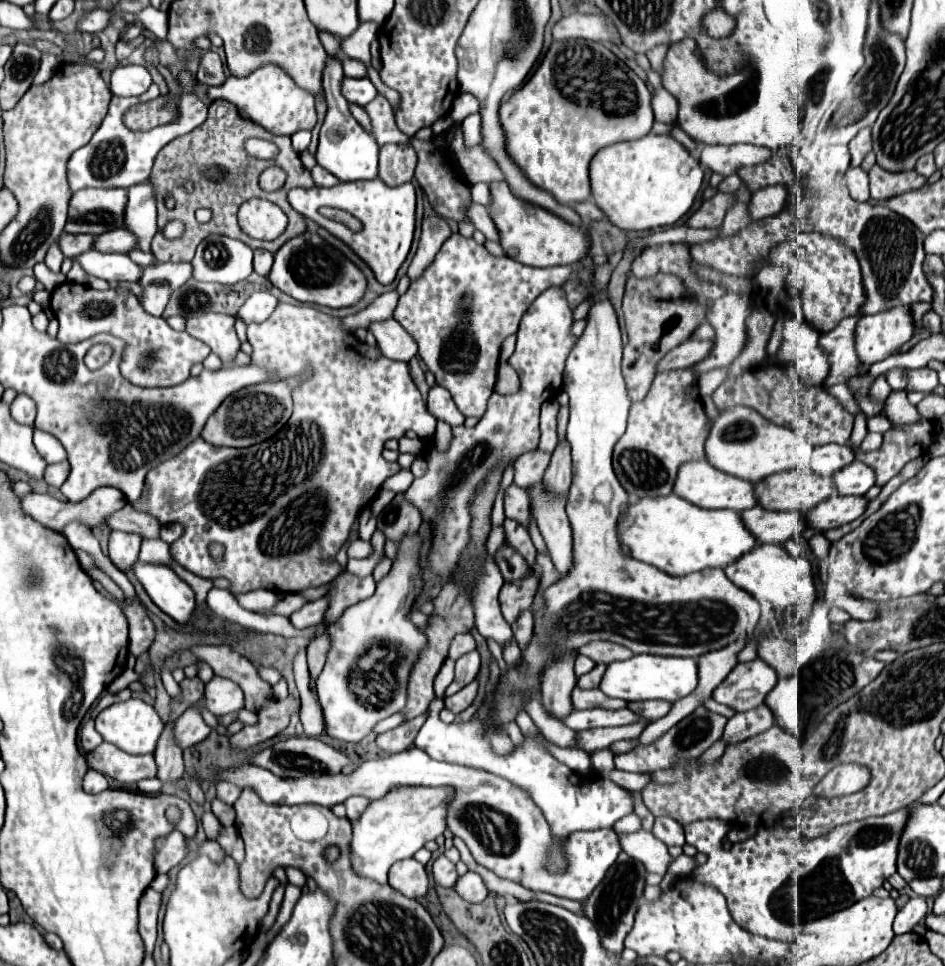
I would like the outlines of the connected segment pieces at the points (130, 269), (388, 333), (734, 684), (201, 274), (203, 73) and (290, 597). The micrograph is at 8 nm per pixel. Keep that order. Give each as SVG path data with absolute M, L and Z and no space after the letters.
M91 250L83 252L77 260L87 274L107 282L139 282L139 276L143 276L143 268L137 266L127 254L103 254L99 250Z
M393 318L385 322L371 322L369 332L373 332L373 336L377 338L381 354L391 360L409 362L417 354L415 340Z
M753 660L735 666L729 676L715 688L713 698L735 712L747 712L765 702L767 694L777 684L777 672L763 660Z
M211 234L197 246L191 264L195 278L201 282L237 284L253 272L253 250L241 240Z
M207 52L205 56L200 57L197 80L208 86L220 86L225 82L223 64L215 52Z
M287 594L281 602L279 602L279 606L273 610L275 614L285 614L285 616L291 616L293 612L297 612L303 604L307 604L309 600L307 598L303 598L301 594Z

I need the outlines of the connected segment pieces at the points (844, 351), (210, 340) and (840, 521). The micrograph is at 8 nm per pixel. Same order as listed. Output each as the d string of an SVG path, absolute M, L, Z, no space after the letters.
M849 318L849 320L843 320L835 330L819 336L819 348L825 352L829 360L829 374L823 380L823 386L851 414L857 412L857 406L853 406L853 394L847 388L845 380L847 376L855 376L857 368L861 368L861 362L853 348L855 324L857 324L857 318Z
M203 312L203 316L189 316L185 330L193 338L205 342L211 352L221 356L223 364L231 364L241 346L233 324L235 318L229 314Z
M831 496L807 514L807 524L819 530L837 528L853 522L867 510L865 496Z

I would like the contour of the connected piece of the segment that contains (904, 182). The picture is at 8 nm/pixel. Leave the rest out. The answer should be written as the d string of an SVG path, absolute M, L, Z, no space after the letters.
M875 164L867 174L869 174L869 184L871 184L871 198L879 198L879 200L903 194L907 190L921 188L927 182L927 178L917 174L915 170L887 172L887 170L879 168L879 164Z

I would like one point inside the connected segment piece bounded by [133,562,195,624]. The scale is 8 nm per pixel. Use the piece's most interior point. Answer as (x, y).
(175, 597)

